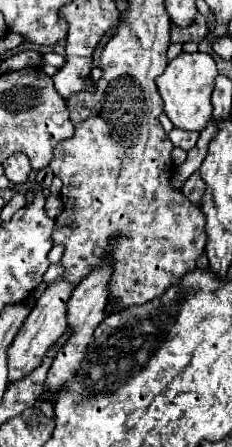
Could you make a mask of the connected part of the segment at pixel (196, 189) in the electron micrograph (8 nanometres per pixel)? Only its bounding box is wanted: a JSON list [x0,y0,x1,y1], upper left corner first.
[182,171,206,205]

